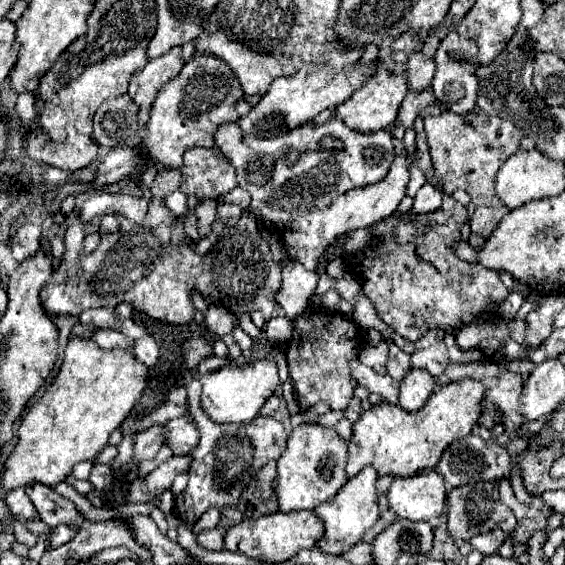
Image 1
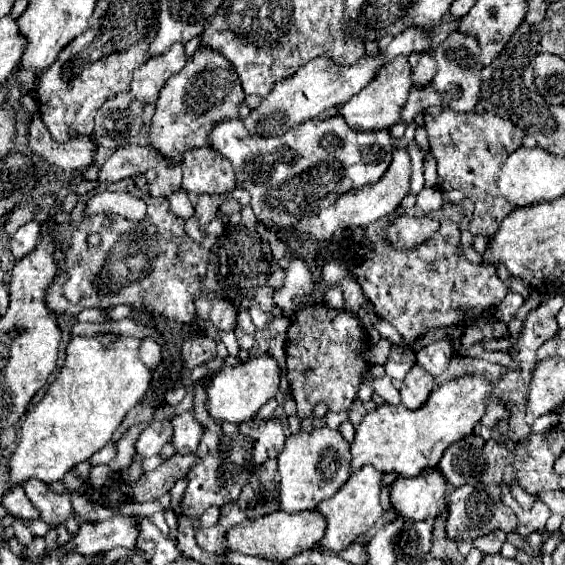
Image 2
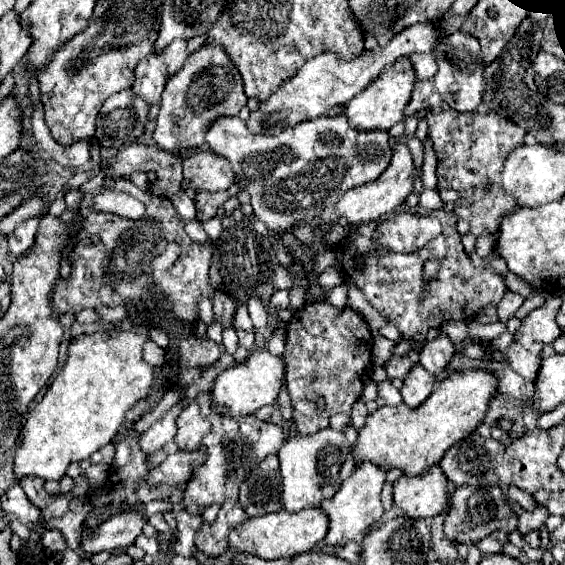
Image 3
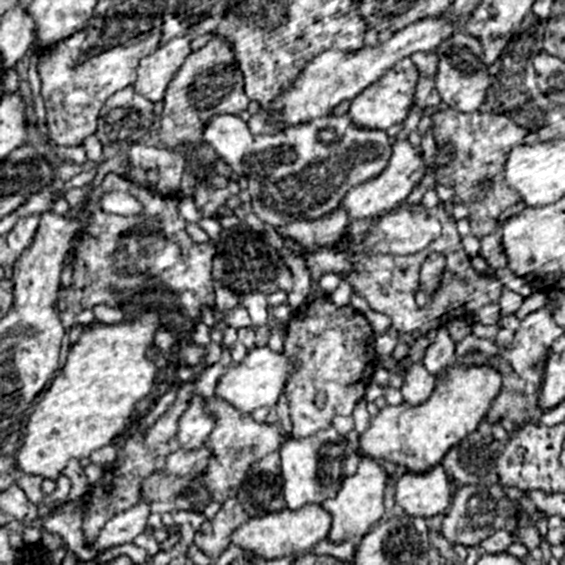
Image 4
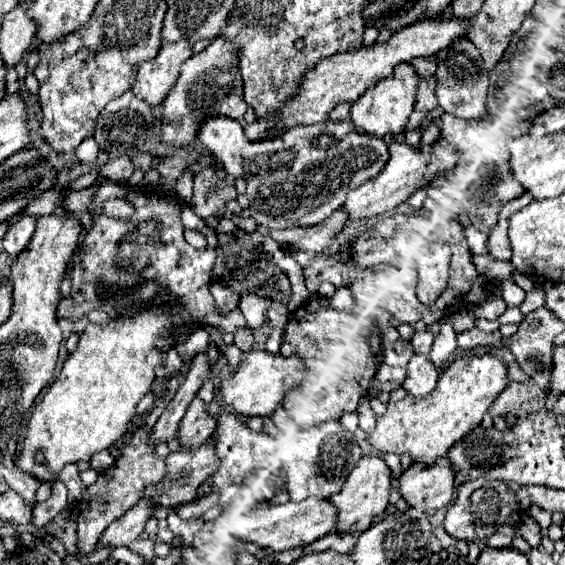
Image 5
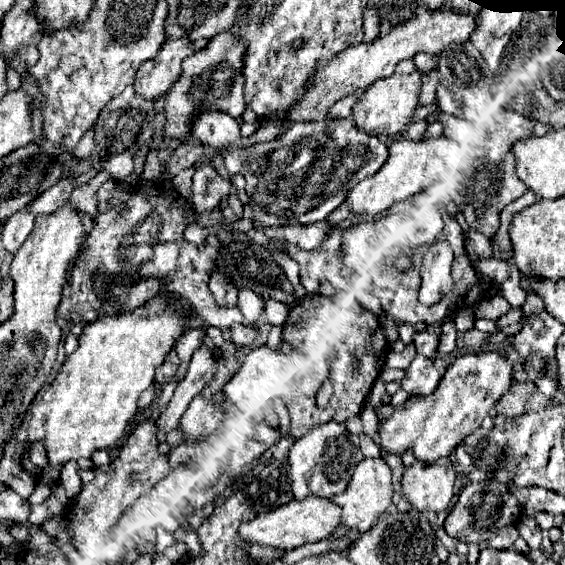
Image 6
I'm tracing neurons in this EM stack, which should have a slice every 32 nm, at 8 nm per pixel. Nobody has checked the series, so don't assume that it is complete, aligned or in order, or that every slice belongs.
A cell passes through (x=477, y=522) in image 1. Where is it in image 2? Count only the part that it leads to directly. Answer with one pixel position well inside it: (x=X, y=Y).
(x=476, y=510)

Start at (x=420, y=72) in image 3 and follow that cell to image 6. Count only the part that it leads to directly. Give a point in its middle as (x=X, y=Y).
(x=426, y=62)

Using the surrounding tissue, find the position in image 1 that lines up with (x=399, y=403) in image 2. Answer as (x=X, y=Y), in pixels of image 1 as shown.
(x=399, y=403)

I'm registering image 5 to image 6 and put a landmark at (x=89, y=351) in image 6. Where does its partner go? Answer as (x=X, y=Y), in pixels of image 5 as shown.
(x=90, y=352)

